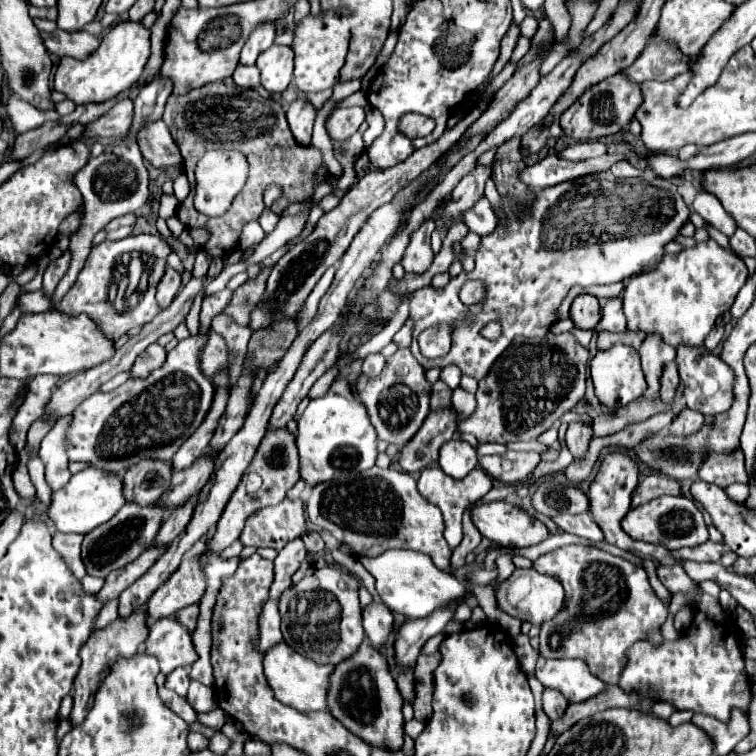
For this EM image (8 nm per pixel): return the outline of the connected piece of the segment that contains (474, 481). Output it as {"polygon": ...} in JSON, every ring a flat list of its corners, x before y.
{"polygon":[[432,465,432,467,426,467,426,469,422,469,422,473,420,473,420,477,418,477,418,491,420,491,420,495,426,499,426,501,430,501,432,505,436,505,440,511,442,511,442,515,444,515,444,523,446,523,446,531,444,531,444,537,446,537,446,541,448,541,448,545,452,545,452,547,456,547,458,543,460,543,460,539,462,539,462,513,464,513,464,509,472,503,472,501,478,501,478,499,482,499,488,491,490,491,490,487,492,487,492,477,490,475,486,475,482,469,472,469,464,479,452,479,452,477,448,477,448,475,444,475,444,471,440,471,440,467,438,465]]}

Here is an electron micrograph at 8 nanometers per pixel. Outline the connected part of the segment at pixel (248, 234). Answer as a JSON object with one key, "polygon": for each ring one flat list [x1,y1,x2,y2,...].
{"polygon":[[250,221,244,225,242,235,240,235,240,249,246,249,250,245,258,245,262,239,266,237,266,233,262,231,262,227,258,225,258,221]]}

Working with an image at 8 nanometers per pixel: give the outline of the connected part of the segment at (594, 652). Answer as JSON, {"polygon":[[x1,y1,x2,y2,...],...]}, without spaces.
{"polygon":[[568,545,540,555,534,561,534,569,558,579,566,591,564,609,540,627,542,657,578,657,586,661,598,679,612,685,620,681,624,665,628,663,626,651,636,641,650,641,654,645,662,643,664,637,660,627,666,621,668,611,650,587,644,567,596,547]]}

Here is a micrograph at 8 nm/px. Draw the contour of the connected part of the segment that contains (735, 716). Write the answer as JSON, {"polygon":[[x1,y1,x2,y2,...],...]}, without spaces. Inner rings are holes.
{"polygon":[[732,709,730,721,718,721,708,715,694,715,692,723,714,739,716,755,730,753,736,747,736,743,740,743,748,735,748,717,744,711,738,709]]}

